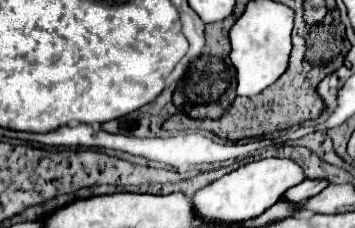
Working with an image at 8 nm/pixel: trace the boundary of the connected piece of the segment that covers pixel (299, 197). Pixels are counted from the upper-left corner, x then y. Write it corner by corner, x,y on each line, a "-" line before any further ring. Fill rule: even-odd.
306,178
302,184
290,188
282,198
290,200
290,202
294,202
294,204
298,204
298,202
306,202
308,198
316,196
318,192
322,192
326,186
330,186
328,180
310,180
310,178

